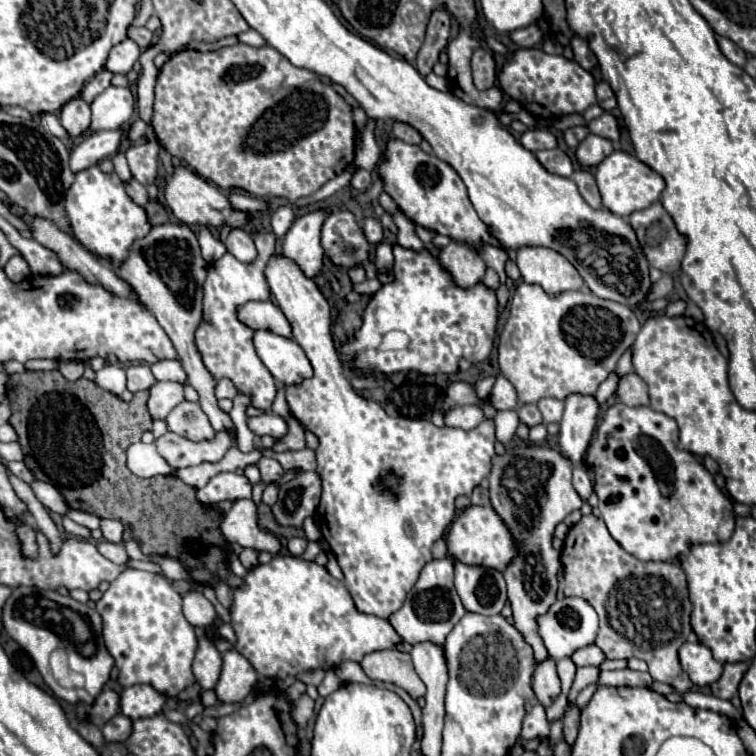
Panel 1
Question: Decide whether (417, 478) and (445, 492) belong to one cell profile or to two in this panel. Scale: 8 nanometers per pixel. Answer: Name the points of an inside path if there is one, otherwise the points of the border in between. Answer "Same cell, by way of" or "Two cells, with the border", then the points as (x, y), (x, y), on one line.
Same cell, by way of (430, 475), (441, 485)

